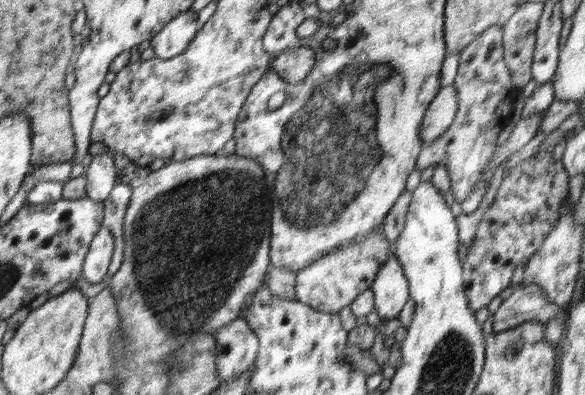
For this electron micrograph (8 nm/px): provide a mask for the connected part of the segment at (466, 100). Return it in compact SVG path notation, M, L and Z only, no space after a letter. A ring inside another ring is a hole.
M491 26L480 33L459 53L460 66L453 81L458 98L458 111L449 127L434 144L424 146L416 159L416 167L422 171L430 165L445 165L450 176L450 189L455 200L462 203L473 191L472 187L490 157L497 149L497 138L502 130L500 112L508 104L510 93L514 91L510 71L504 62L503 27Z

